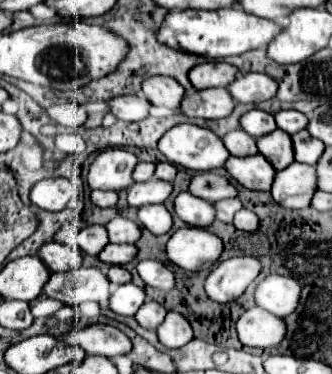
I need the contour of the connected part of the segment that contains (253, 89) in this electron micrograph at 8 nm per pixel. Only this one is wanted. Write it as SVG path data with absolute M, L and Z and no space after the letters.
M249 72L239 76L227 90L235 98L235 102L251 102L259 104L265 100L271 100L277 94L277 82L269 78L267 74L259 72Z

